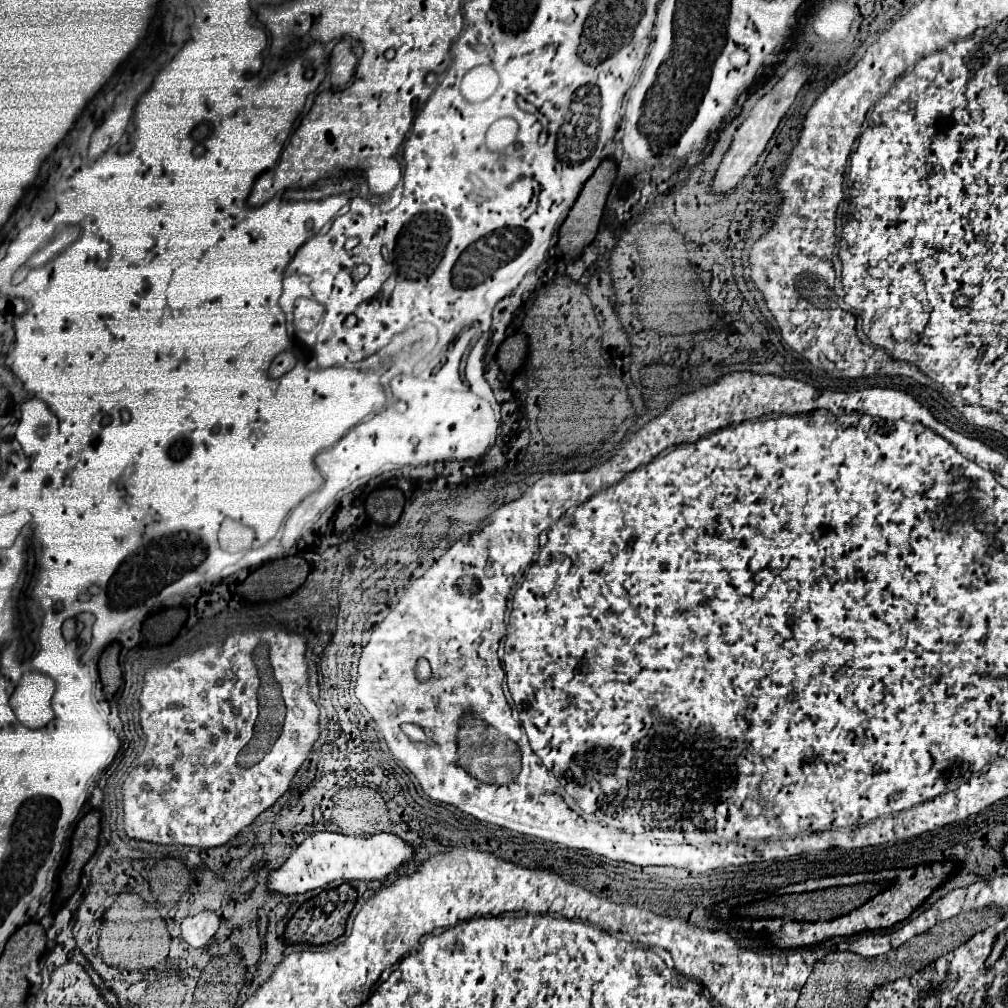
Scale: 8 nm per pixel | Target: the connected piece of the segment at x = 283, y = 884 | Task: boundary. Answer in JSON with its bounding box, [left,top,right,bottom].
[269,833,415,895]

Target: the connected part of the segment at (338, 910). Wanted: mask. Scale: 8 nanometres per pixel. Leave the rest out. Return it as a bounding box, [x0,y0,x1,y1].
[283,885,357,945]

